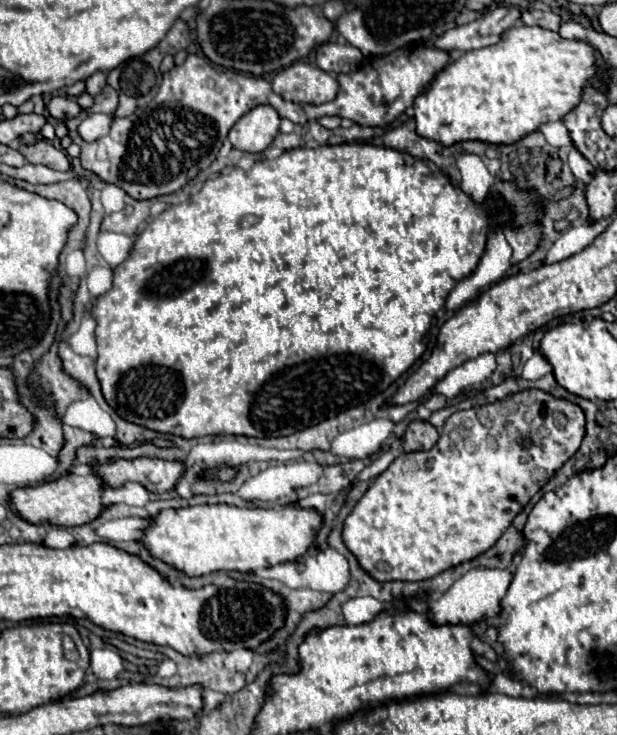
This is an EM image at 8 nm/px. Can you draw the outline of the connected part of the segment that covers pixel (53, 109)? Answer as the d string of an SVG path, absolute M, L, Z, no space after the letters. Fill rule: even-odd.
M54 96L48 104L48 112L56 118L56 120L64 120L64 118L72 118L80 114L80 106L76 104L74 98L70 96Z

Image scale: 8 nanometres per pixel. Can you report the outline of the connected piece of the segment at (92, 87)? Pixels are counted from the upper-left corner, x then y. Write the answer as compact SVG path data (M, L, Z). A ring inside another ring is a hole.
M96 72L96 74L92 74L92 76L86 80L86 92L88 92L90 96L96 96L96 94L104 88L104 84L106 84L106 74L104 74L104 72Z

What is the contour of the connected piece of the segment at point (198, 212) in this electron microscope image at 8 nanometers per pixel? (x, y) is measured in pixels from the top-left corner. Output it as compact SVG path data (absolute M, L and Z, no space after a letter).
M374 144L294 148L274 160L256 162L250 170L232 168L228 174L218 174L206 180L196 196L166 208L142 228L134 240L130 258L114 272L112 290L100 296L92 308L98 322L96 374L104 398L124 420L182 438L208 434L272 438L316 426L382 394L424 354L426 346L422 338L430 330L430 320L444 308L450 290L476 270L486 250L488 232L500 230L510 222L512 208L502 198L486 198L478 204L440 170L430 170L424 160Z

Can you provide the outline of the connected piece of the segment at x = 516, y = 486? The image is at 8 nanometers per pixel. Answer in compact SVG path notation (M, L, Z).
M528 388L528 390L522 390L522 392L510 394L504 400L498 400L498 402L492 402L492 404L486 404L486 406L478 406L478 408L470 408L470 410L458 410L446 420L446 424L440 432L440 440L436 442L436 446L432 450L402 454L376 478L376 482L368 488L368 492L354 506L354 510L348 514L348 518L344 522L344 544L358 558L362 568L380 582L388 582L388 580L420 582L420 580L432 578L432 576L436 576L436 574L440 574L448 568L454 568L456 564L472 560L472 558L480 556L482 552L486 552L488 548L492 548L496 544L496 540L512 524L516 514L530 502L530 498L554 476L556 470L560 470L564 466L566 460L570 460L576 454L576 450L580 448L580 444L584 440L584 424L586 424L584 410L578 404L574 404L570 400L560 400L560 398L552 396L550 392L544 392L544 390L538 390L538 388Z

